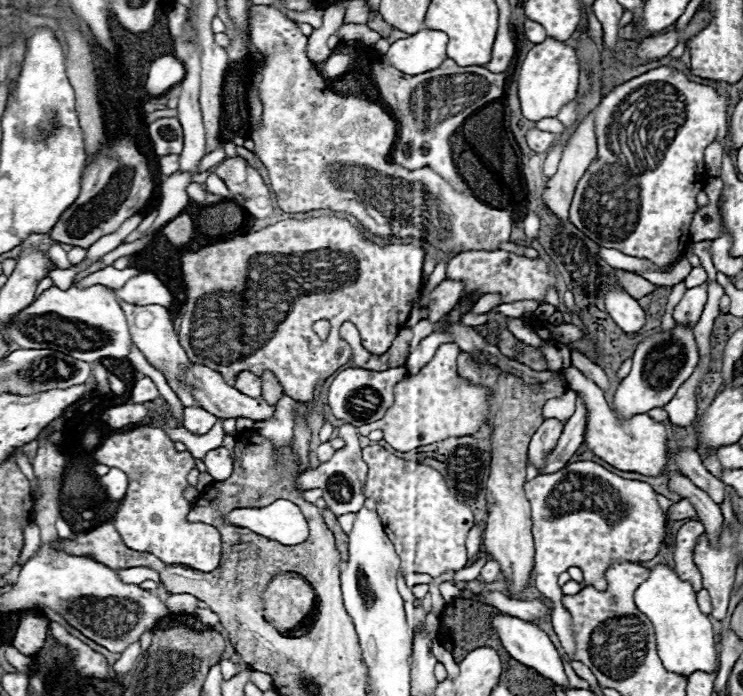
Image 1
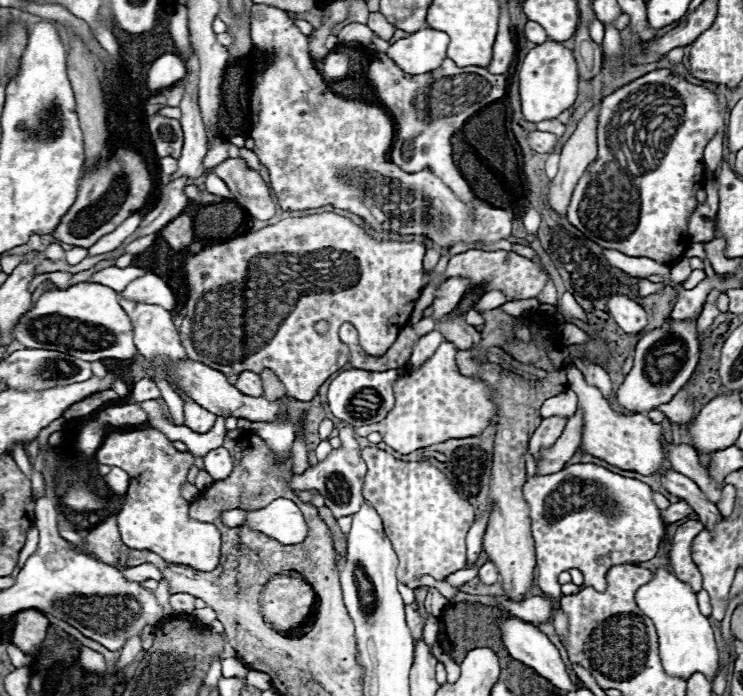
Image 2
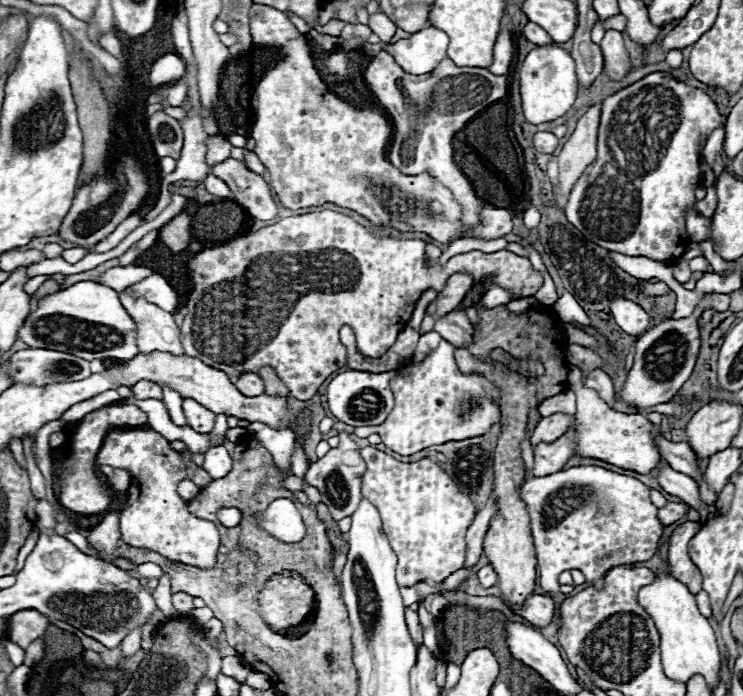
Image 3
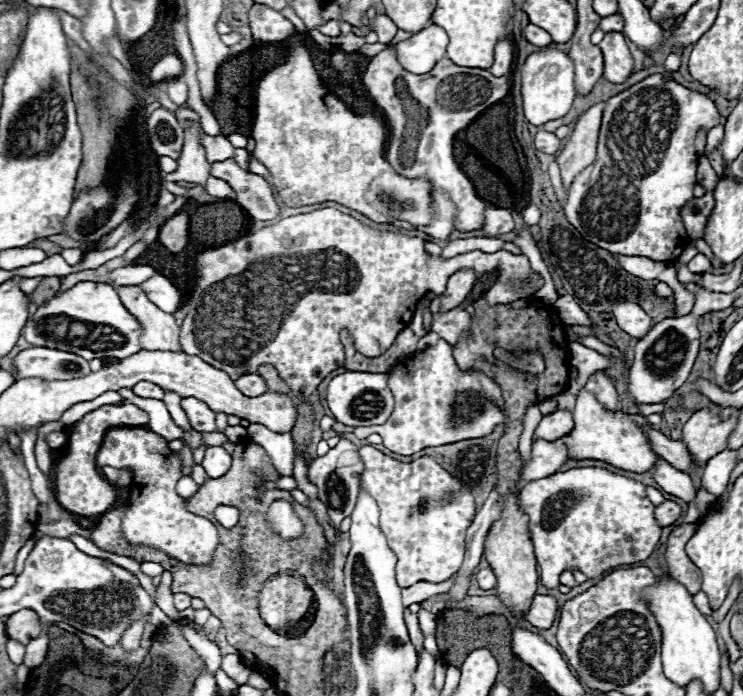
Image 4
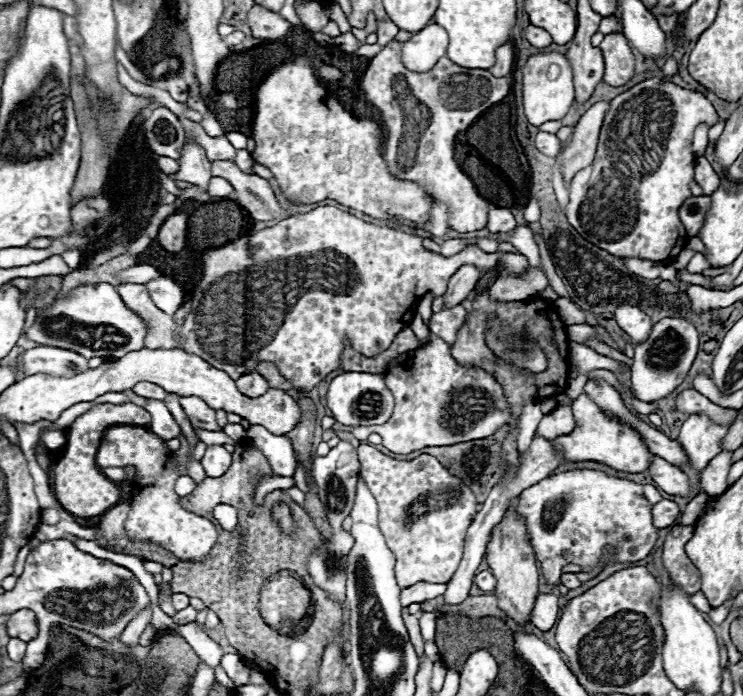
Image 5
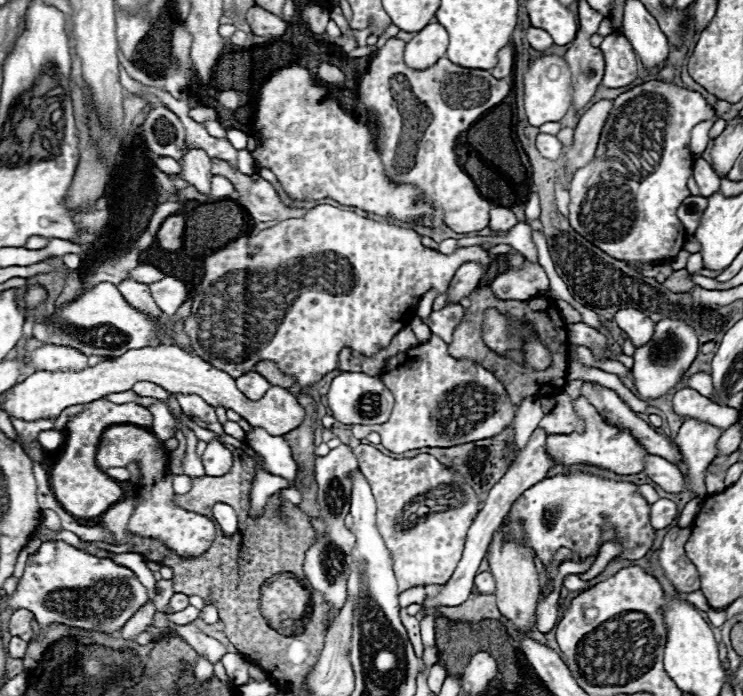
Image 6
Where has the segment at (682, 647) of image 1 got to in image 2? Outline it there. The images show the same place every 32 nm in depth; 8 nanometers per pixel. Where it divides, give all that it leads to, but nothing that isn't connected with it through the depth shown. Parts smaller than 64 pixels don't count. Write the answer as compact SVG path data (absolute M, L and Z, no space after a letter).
M656 568L650 582L642 584L636 592L638 608L654 622L658 632L658 648L664 670L672 676L680 676L688 680L694 672L702 672L710 678L716 676L718 664L718 648L714 640L714 632L708 616L700 614L696 604L696 594L690 584L678 580L668 568Z

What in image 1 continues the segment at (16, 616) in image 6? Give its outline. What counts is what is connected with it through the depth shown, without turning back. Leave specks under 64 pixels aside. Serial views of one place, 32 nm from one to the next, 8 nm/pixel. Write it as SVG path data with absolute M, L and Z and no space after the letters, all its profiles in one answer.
M24 612L20 616L18 630L16 630L14 638L12 638L12 646L18 648L26 656L34 656L44 644L48 624L50 624L48 618L36 614L36 612Z

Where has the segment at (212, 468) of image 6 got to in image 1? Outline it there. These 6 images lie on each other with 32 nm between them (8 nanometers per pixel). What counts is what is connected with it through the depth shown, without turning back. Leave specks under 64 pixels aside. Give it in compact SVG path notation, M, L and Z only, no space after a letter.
M224 446L210 450L204 458L204 464L214 480L226 480L232 474L232 456Z

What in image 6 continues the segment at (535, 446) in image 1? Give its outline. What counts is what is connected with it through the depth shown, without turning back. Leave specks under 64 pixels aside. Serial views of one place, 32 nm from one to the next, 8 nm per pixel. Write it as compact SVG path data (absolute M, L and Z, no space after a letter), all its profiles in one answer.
M564 392L558 394L556 400L556 408L540 422L540 428L546 432L546 436L570 434L576 430L580 432L580 418L574 414L574 400Z

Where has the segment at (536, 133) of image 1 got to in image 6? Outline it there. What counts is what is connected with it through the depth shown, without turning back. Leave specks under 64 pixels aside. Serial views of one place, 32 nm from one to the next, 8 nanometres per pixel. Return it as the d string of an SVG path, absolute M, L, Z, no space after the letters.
M542 132L536 138L536 148L540 150L540 154L544 158L550 158L550 160L558 160L562 156L562 150L564 150L562 144L560 144L560 140L556 136L542 134Z

